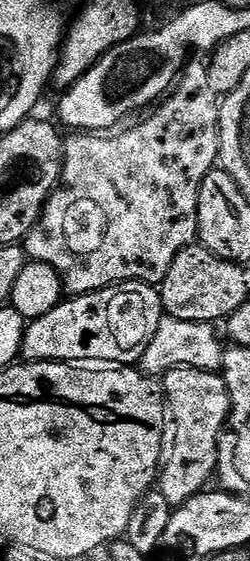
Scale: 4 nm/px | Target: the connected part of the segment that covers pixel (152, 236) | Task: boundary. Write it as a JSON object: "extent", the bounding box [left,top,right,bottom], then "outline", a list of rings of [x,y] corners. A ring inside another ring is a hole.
{"extent":[23,77,219,296],"outline":[[[201,77],[201,79],[185,78],[178,78],[168,96],[160,100],[144,116],[146,119],[142,123],[137,123],[134,127],[126,126],[121,129],[126,129],[126,131],[118,130],[116,133],[73,133],[64,140],[65,159],[61,163],[61,183],[63,185],[58,186],[57,190],[50,195],[45,210],[41,212],[40,219],[37,220],[37,224],[29,230],[29,234],[23,240],[23,250],[32,262],[46,263],[60,273],[61,285],[66,296],[89,295],[93,291],[101,291],[105,287],[116,287],[126,283],[160,285],[167,277],[167,269],[171,269],[171,261],[175,261],[175,257],[179,257],[179,253],[184,247],[192,247],[198,242],[199,189],[208,177],[209,172],[214,170],[219,163],[217,158],[217,150],[219,149],[219,96],[211,89],[211,81],[208,77]]]}

